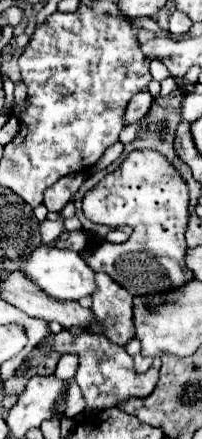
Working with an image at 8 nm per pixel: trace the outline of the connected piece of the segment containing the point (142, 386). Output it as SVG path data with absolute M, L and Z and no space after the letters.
M65 330L59 334L49 334L47 338L43 338L43 342L37 348L59 350L61 354L69 354L69 352L79 354L79 368L75 374L75 382L81 386L83 396L87 400L87 406L85 406L87 414L107 410L107 408L115 408L129 398L147 398L155 390L157 380L159 380L161 358L155 358L151 368L147 372L139 374L139 372L135 372L133 360L125 352L125 348L111 344L107 338L97 336L97 334L83 332L81 336L71 336L69 330Z

